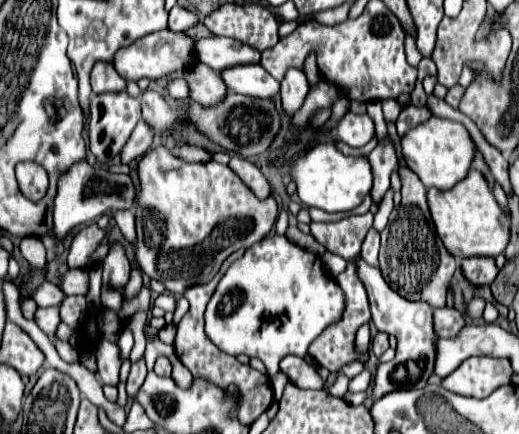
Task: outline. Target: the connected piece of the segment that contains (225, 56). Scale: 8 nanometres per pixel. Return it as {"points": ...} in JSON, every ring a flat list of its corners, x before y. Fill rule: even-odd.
{"points":[[220,36,194,40,194,52,196,52,198,62,208,64,216,72,230,68,230,66,236,66,236,64,260,62,258,50,254,50,238,40,220,38]]}

